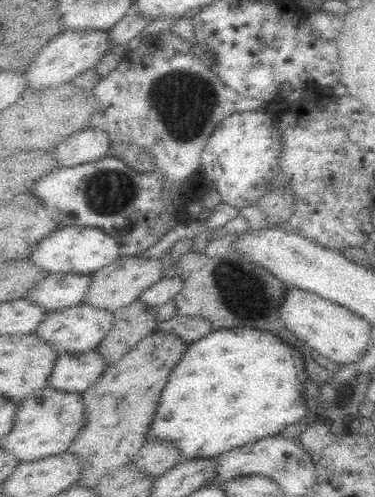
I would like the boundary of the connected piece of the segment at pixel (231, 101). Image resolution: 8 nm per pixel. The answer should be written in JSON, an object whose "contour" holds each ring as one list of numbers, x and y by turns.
{"contour":[[168,27,144,37,139,47,126,54,117,68,101,78,90,92,96,105,87,127,107,132,111,143,135,144,147,150,155,168,161,170,163,180,171,188,165,192,177,196,181,195,185,183,199,171,201,152,215,128,229,115,263,107,263,101,246,99,225,87,217,74,205,67,205,63,201,63,199,56,193,53,192,44,171,33]]}

